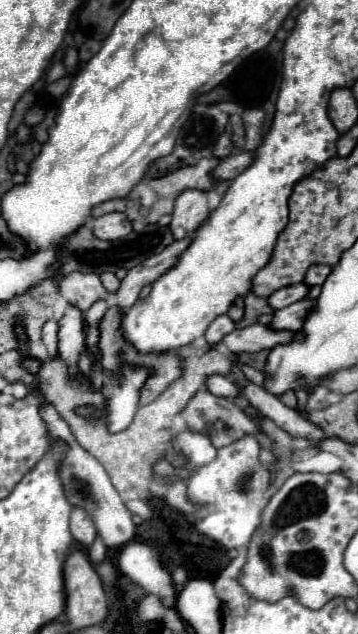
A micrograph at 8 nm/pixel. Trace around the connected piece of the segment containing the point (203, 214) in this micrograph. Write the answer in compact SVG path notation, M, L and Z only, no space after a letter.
M183 191L175 201L173 219L169 225L175 239L183 239L183 237L195 233L195 229L199 229L199 225L203 225L203 221L209 217L209 213L211 213L211 209L207 205L205 191Z

